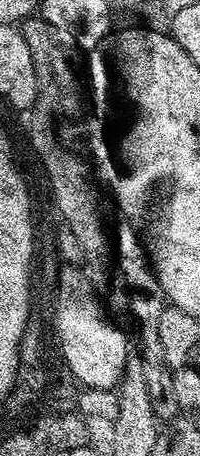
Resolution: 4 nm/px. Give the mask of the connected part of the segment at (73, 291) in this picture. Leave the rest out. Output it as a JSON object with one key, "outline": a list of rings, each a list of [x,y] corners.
{"outline":[[[63,265],[60,270],[59,298],[55,301],[53,330],[62,334],[67,359],[83,381],[91,385],[110,385],[119,375],[123,361],[129,356],[127,337],[103,314],[88,274],[74,265]]]}

